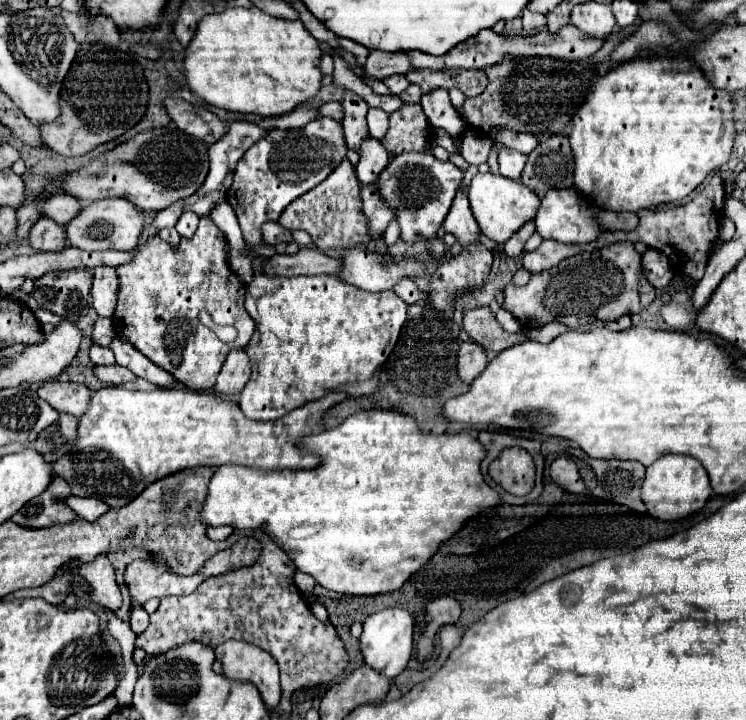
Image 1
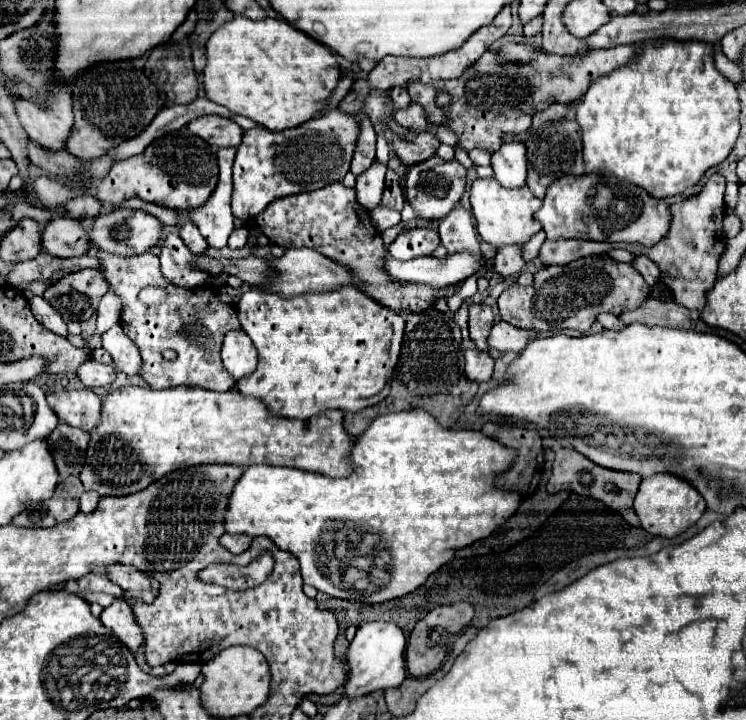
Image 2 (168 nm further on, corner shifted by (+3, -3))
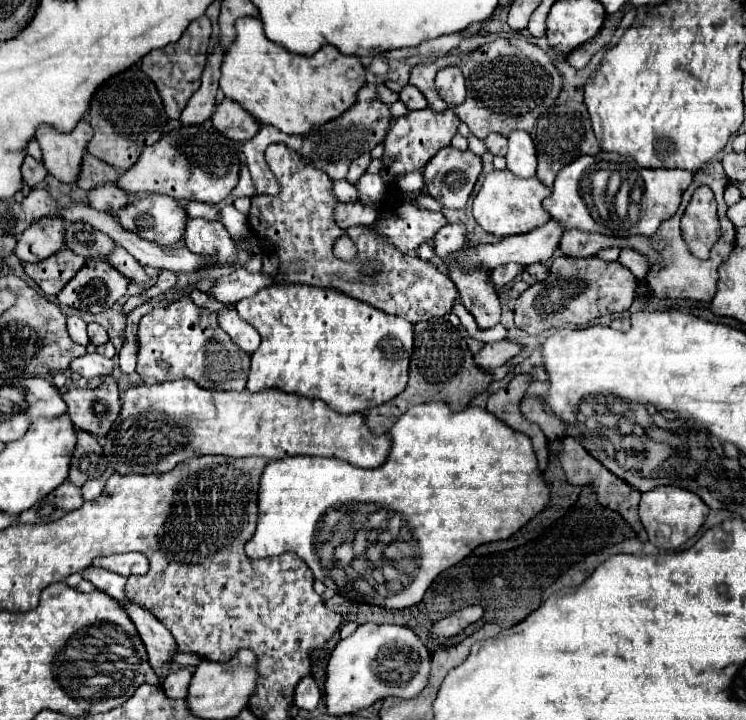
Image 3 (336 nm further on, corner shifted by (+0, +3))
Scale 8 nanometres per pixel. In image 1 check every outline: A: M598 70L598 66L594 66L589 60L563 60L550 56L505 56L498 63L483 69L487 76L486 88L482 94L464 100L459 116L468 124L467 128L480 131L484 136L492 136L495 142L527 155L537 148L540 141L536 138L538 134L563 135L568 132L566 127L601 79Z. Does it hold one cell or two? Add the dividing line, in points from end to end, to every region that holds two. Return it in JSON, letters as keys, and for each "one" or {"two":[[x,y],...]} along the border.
{"A":{"two":[[492,135],[496,129],[506,129],[526,132],[535,137]]}}

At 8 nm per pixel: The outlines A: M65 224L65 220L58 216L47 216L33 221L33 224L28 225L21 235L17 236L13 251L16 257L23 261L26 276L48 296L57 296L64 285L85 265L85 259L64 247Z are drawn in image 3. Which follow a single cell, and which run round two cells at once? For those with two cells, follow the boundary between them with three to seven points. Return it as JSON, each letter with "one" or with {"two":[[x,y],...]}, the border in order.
{"A":{"two":[[64,247],[37,262],[23,262]]}}

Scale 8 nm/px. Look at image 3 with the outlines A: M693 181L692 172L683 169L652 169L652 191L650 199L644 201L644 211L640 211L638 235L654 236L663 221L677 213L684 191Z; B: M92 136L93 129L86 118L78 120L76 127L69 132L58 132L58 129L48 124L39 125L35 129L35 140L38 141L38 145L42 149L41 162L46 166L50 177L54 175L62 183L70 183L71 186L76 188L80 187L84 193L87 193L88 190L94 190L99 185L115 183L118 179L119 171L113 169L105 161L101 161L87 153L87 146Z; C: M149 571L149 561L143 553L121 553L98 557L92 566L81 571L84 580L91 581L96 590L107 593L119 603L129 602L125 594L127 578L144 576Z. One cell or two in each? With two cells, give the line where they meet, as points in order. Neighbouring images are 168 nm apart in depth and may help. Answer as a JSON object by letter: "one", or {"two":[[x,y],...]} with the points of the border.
{"A":"one","B":{"two":[[86,151],[82,156],[80,167],[74,179],[74,185]]},"C":{"two":[[92,566],[103,567],[127,577]]}}

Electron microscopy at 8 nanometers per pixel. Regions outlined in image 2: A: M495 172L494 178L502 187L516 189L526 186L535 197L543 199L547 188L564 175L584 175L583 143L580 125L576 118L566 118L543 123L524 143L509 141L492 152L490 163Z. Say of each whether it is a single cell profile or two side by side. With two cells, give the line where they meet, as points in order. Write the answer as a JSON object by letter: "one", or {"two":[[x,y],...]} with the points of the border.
{"A":{"two":[[524,142],[527,167],[526,185]]}}

